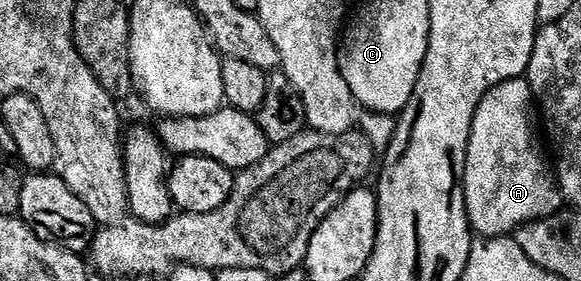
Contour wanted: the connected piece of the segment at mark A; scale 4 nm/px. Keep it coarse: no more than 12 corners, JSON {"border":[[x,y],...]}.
{"border":[[527,79],[494,86],[462,153],[463,211],[480,238],[555,216],[532,149]]}

